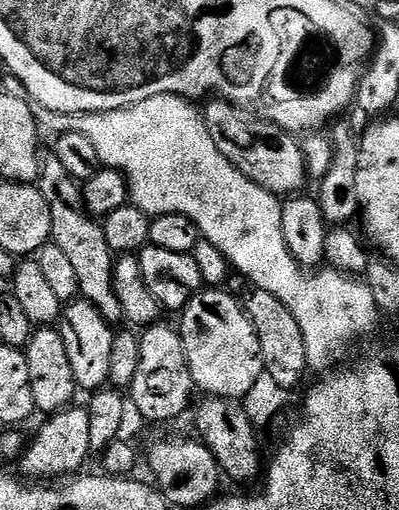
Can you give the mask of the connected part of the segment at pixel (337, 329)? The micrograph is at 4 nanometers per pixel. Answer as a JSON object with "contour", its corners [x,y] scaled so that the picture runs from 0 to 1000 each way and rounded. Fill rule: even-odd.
{"contour":[[[441,184],[376,188],[316,212],[263,216],[241,224],[183,224],[170,233],[158,224],[105,212],[93,200],[78,198],[73,208],[78,224],[108,253],[125,251],[150,263],[211,263],[226,282],[236,284],[253,327],[291,333],[318,353],[328,402],[373,424],[444,420],[486,431],[501,451],[504,469],[536,478],[536,486],[546,486],[546,494],[566,502],[571,520],[594,539],[624,545],[644,571],[674,575],[702,588],[727,608],[727,618],[737,620],[747,643],[754,645],[774,720],[827,716],[840,702],[852,702],[870,690],[872,676],[890,663],[912,663],[940,651],[942,637],[952,624],[957,625],[957,610],[942,602],[937,573],[927,573],[920,551],[880,537],[857,537],[840,525],[774,533],[744,518],[707,463],[704,390],[667,369],[637,361],[614,341],[596,337],[596,329],[586,329],[586,322],[576,322],[576,314],[566,314],[556,298],[546,298],[504,218],[489,216],[481,210],[489,206],[474,194],[451,192]],[[541,388],[551,396],[571,388],[571,422],[521,435],[521,404],[536,402]]]}

